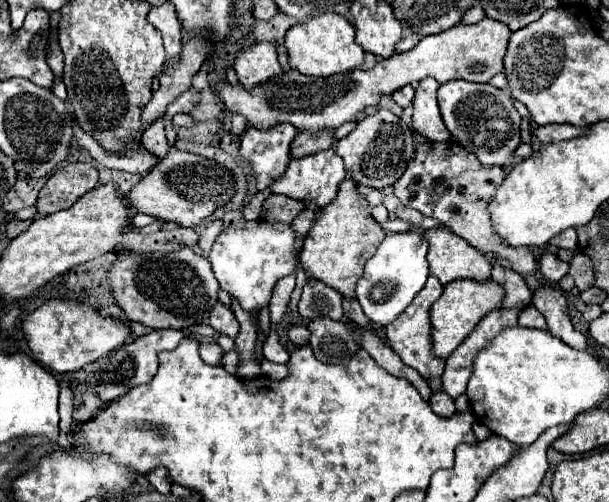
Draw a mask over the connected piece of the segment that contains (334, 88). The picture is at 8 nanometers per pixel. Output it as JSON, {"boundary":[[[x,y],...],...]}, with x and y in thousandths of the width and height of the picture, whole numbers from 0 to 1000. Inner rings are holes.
{"boundary":[[[796,36],[783,48],[750,48],[724,68],[698,72],[688,88],[662,108],[649,108],[626,120],[609,139],[583,139],[576,147],[550,147],[540,155],[498,151],[484,139],[471,139],[442,163],[419,171],[406,183],[396,167],[379,171],[376,163],[360,163],[360,187],[376,223],[399,227],[415,255],[438,259],[452,247],[475,243],[488,259],[507,259],[521,267],[530,255],[557,255],[570,239],[583,239],[589,223],[603,211],[622,203],[626,187],[645,187],[652,175],[711,151],[721,167],[737,159],[770,159],[770,163],[803,163],[813,147],[826,143],[826,112],[833,104],[839,60],[826,44]]]}

